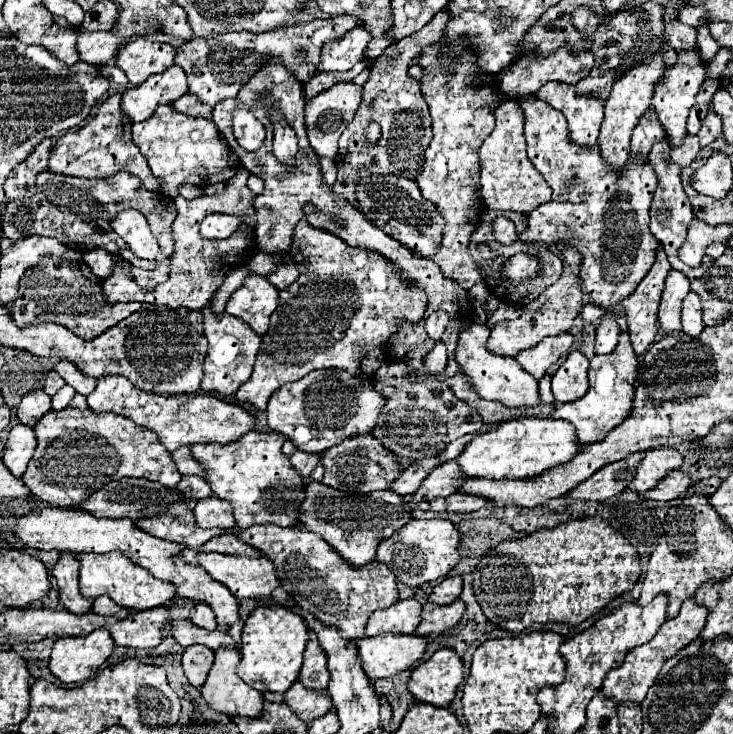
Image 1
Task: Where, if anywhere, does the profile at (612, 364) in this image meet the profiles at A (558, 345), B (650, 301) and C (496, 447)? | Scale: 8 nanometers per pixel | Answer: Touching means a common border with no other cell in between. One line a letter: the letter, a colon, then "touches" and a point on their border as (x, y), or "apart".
A: apart
B: touches (631, 343)
C: touches (573, 427)

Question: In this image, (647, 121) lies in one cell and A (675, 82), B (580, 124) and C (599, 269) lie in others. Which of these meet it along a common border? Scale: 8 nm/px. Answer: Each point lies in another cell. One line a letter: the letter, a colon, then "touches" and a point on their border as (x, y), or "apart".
A: touches (660, 121)
B: apart
C: touches (638, 156)

